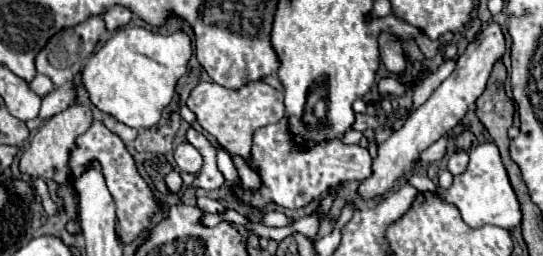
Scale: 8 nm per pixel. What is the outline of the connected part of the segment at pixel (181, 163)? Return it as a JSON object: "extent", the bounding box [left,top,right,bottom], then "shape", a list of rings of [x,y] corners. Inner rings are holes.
{"extent":[174,142,202,174],"shape":[[[182,142],[176,146],[174,162],[182,172],[188,172],[188,174],[198,174],[202,168],[202,156],[190,142]]]}

